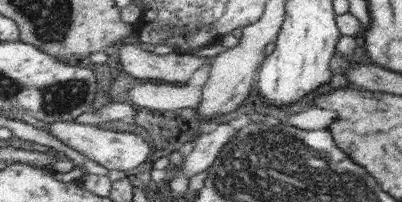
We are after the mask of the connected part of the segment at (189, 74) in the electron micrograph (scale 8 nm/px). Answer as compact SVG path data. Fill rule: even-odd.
M133 42L121 43L118 50L123 68L141 80L187 83L200 68L210 62L207 57L183 55L179 52L151 54L142 50L141 45L133 45Z

